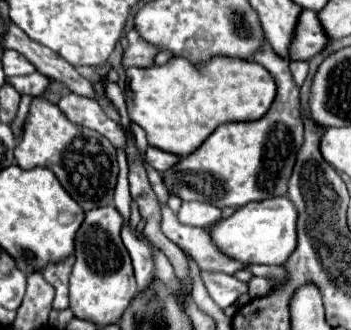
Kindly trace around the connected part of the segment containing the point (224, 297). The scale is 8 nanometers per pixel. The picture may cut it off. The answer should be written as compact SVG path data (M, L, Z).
M201 274L209 296L213 298L213 302L221 308L231 306L243 292L247 292L247 284L235 280L229 274Z

